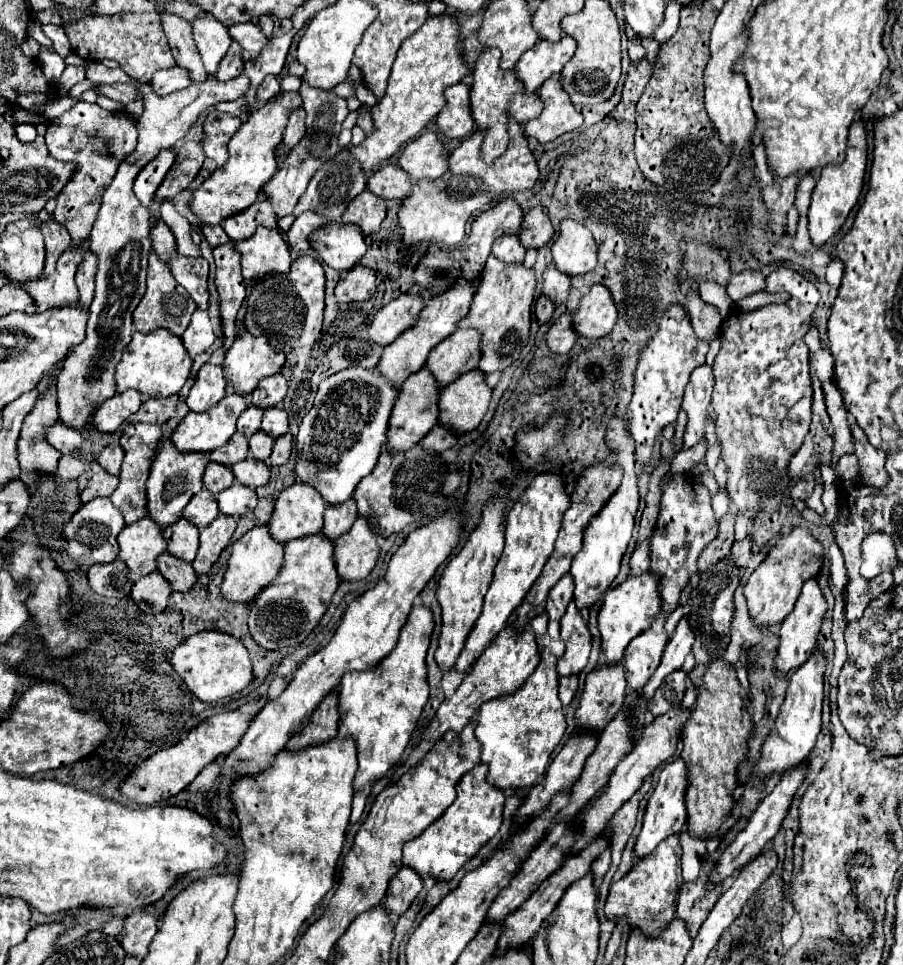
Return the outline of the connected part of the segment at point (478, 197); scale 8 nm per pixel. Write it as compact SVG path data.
M510 117L510 125L508 125L510 143L508 143L508 149L506 149L506 153L496 157L496 161L492 161L492 163L482 161L480 149L482 149L484 137L486 137L484 133L486 133L484 129L476 129L470 137L466 137L460 143L460 147L456 147L452 151L448 173L444 173L442 177L432 179L432 181L418 181L414 185L410 197L406 197L402 201L402 207L398 211L398 223L400 223L400 229L404 231L404 241L408 245L414 245L414 243L420 243L420 241L432 241L432 243L438 243L440 247L446 247L446 249L456 247L464 239L464 225L466 225L468 217L474 211L482 209L488 201L498 199L502 193L516 193L516 191L524 191L524 189L534 187L534 183L538 179L538 165L536 165L534 153L528 147L528 137L524 135L524 127L518 121L512 121L512 117Z

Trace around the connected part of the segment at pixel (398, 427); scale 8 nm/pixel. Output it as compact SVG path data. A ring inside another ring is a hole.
M426 367L420 369L420 373L408 377L408 381L404 381L404 385L400 387L400 395L394 403L386 449L390 449L392 453L400 453L420 443L422 437L426 437L428 431L438 423L438 399L440 399L438 383L434 381L432 373Z

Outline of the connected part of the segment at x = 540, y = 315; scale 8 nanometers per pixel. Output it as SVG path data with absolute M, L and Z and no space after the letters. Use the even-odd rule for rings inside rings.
M540 295L540 297L536 299L534 309L536 309L536 319L538 319L538 323L540 323L540 325L544 325L544 323L548 323L548 321L552 319L552 313L554 313L554 303L552 303L548 297Z

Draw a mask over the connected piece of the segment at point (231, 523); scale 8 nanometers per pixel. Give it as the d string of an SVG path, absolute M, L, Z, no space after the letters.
M218 517L216 521L212 521L212 525L202 529L200 549L198 549L196 559L192 561L192 567L194 567L198 577L212 569L212 565L216 563L220 553L230 543L230 537L232 537L234 529L236 529L234 517Z

